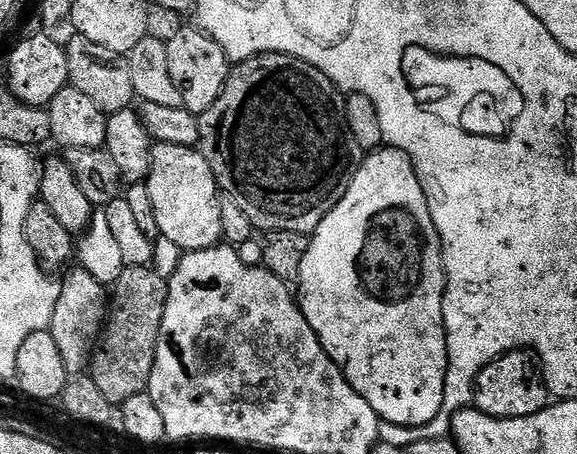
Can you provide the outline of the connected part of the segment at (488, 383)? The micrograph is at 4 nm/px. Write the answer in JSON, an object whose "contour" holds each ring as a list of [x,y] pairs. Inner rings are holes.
{"contour":[[[530,351],[507,352],[504,356],[497,357],[493,362],[489,362],[485,366],[485,370],[481,370],[481,374],[477,374],[475,379],[473,407],[478,412],[485,413],[486,416],[492,416],[498,420],[501,418],[525,418],[537,414],[543,408],[548,407],[548,404],[547,384],[543,381],[543,374],[536,357]]]}

